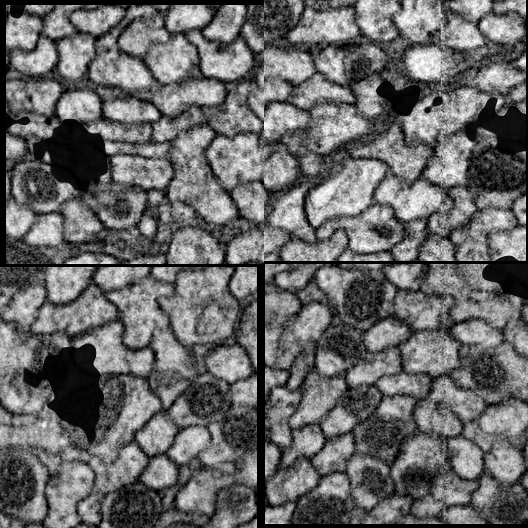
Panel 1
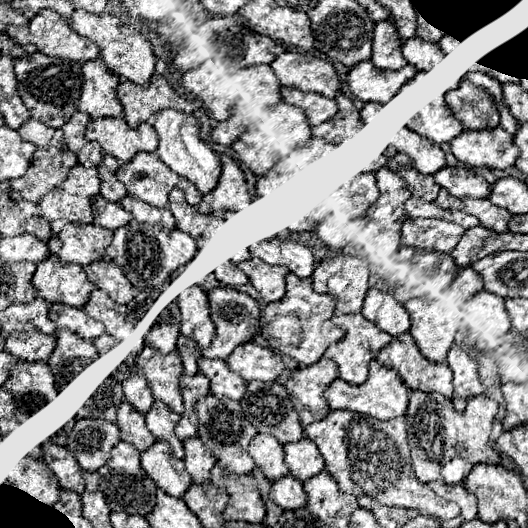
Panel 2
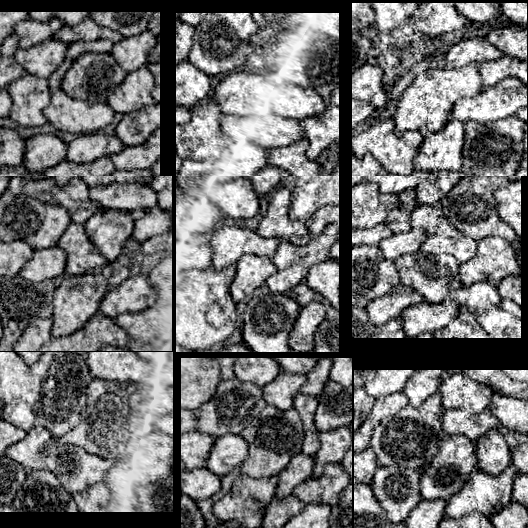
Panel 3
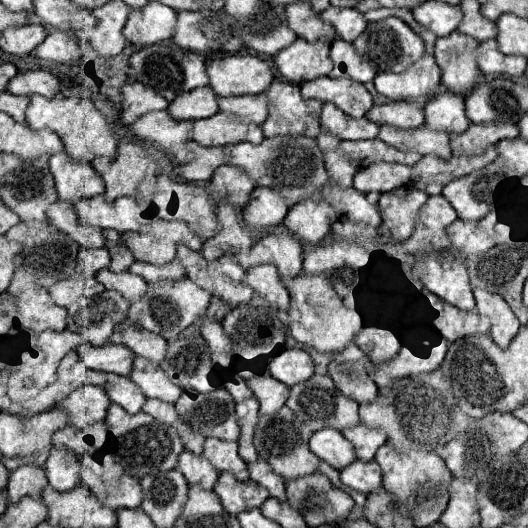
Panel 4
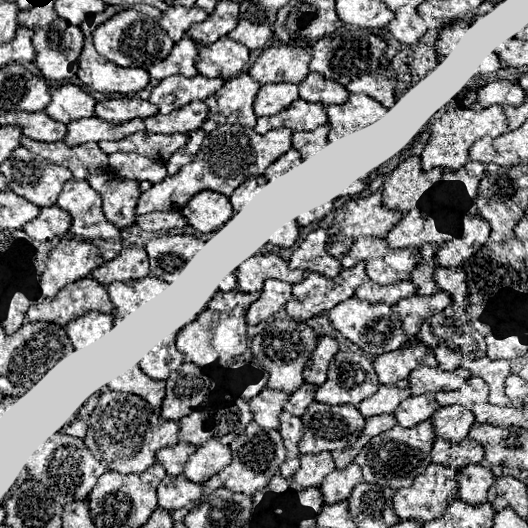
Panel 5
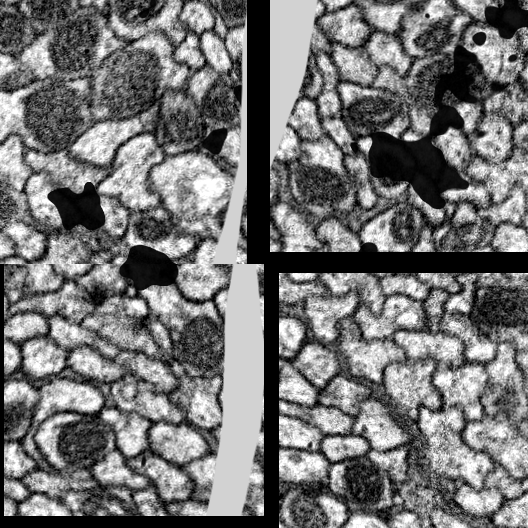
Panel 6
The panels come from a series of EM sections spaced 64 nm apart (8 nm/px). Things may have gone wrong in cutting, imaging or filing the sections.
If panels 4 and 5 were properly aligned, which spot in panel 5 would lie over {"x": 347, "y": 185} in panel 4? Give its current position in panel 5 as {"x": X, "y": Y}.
{"x": 171, "y": 175}

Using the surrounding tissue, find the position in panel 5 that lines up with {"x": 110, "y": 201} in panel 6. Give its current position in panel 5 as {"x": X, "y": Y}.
{"x": 125, "y": 282}

